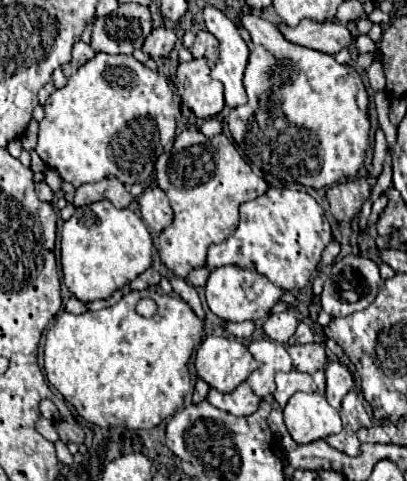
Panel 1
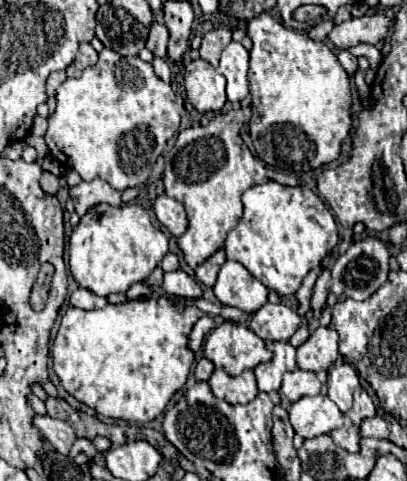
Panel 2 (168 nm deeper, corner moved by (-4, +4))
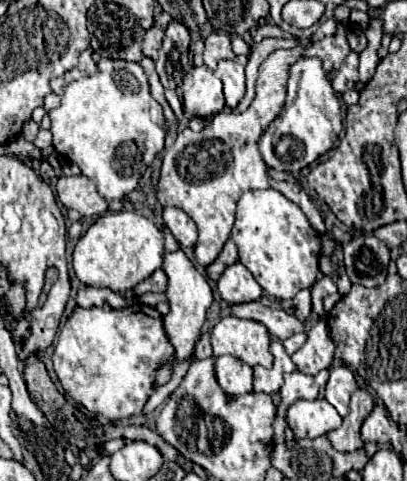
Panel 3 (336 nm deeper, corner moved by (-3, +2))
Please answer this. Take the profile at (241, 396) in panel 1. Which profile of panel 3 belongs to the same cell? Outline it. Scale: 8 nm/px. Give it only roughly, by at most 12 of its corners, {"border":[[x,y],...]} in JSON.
{"border":[[233,357],[215,361],[219,385],[229,395],[253,391],[253,369]]}

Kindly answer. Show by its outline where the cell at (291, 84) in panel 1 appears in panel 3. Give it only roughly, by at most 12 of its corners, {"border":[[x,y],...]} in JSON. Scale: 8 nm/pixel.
{"border":[[317,57],[289,69],[259,149],[301,171],[333,147],[341,105]]}

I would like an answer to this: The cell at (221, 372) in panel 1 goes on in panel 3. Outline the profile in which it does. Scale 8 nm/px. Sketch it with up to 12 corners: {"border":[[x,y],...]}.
{"border":[[223,317],[211,333],[213,355],[273,367],[263,323]]}

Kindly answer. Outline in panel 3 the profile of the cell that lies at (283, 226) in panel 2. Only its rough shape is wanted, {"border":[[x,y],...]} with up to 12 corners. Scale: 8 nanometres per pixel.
{"border":[[275,189],[241,195],[231,237],[269,297],[319,277],[319,233]]}

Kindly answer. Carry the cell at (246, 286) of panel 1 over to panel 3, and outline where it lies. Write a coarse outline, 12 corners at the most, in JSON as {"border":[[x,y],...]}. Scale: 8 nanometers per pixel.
{"border":[[243,263],[229,265],[217,281],[227,303],[257,301],[263,293]]}

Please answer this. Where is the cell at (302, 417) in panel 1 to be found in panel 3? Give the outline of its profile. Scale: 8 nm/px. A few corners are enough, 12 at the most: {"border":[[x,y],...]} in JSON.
{"border":[[325,399],[297,401],[287,425],[297,439],[315,439],[341,427]]}

